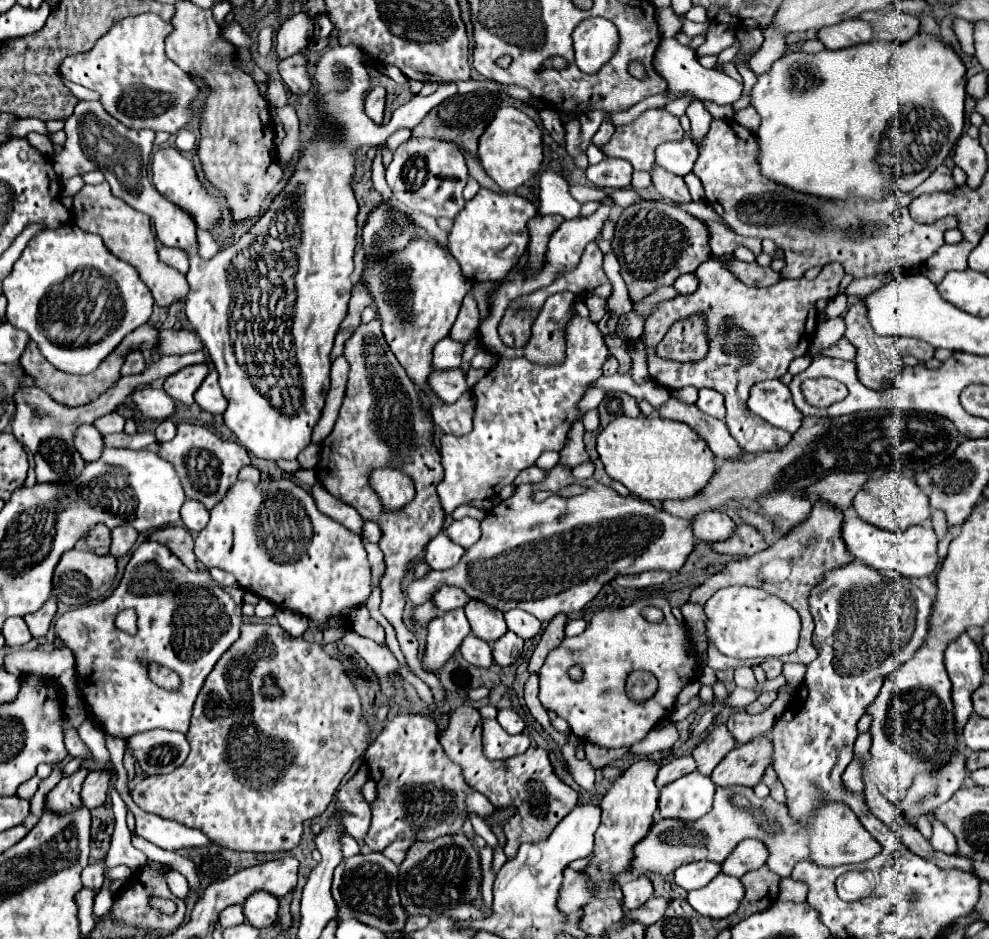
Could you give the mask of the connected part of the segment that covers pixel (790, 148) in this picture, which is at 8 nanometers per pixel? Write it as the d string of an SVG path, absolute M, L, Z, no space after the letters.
M918 32L910 40L898 44L898 42L880 42L872 40L866 44L856 44L844 50L822 50L818 54L790 54L780 60L776 60L768 74L758 76L758 82L752 90L752 106L762 116L762 124L756 132L756 138L760 140L760 168L764 176L770 180L776 180L778 184L796 188L800 192L812 192L816 196L828 196L844 200L848 196L862 196L862 198L882 198L884 188L896 190L898 194L914 190L918 184L922 184L950 154L954 142L960 138L964 128L964 98L966 98L966 66L960 60L960 56L954 52L954 48L936 38L928 32Z

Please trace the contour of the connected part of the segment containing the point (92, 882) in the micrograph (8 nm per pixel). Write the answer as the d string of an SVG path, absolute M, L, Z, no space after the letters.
M98 860L94 864L88 864L82 872L82 884L86 888L94 888L94 890L100 890L102 888L102 882L104 882L104 860Z

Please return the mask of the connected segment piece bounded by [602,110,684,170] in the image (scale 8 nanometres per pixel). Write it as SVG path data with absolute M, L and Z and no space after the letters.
M646 110L636 122L628 124L628 126L618 126L614 136L610 138L610 142L602 148L602 152L612 158L628 160L634 166L634 170L652 170L656 146L660 146L662 142L674 142L674 140L682 140L682 138L684 138L684 130L682 130L678 118L670 116L666 110Z

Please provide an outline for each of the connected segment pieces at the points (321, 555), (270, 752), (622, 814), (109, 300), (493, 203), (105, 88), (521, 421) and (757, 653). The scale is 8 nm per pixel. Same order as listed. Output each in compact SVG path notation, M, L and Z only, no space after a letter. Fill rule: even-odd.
M286 478L266 480L264 488L250 480L236 480L226 496L210 510L208 526L196 536L194 554L206 568L220 568L234 574L244 590L274 602L278 608L298 612L314 624L324 624L346 608L360 606L372 592L372 568L362 538L340 522L324 516L312 496Z
M242 624L240 638L216 662L216 668L208 674L208 678L206 678L206 682L204 682L198 698L196 698L190 730L188 730L186 738L190 742L190 754L184 760L184 764L180 768L176 768L174 772L170 772L170 774L148 776L142 782L138 782L134 786L134 790L130 792L132 800L142 810L146 810L150 814L158 814L162 818L176 820L176 822L180 822L180 824L184 824L188 828L202 830L216 844L222 844L222 846L228 846L228 848L234 848L234 850L246 850L246 852L256 852L258 854L258 852L292 850L294 846L298 846L298 842L302 840L302 834L304 834L304 822L320 816L328 808L328 804L332 802L332 796L338 790L342 778L350 772L352 764L370 746L372 728L362 720L362 704L360 704L360 696L356 692L354 682L346 676L344 666L336 658L330 658L320 648L320 644L306 642L304 638L292 638L278 624Z
M642 758L634 762L628 770L624 770L624 774L612 784L612 788L600 800L602 822L594 834L594 860L584 872L590 880L596 882L598 898L606 894L612 878L616 878L622 872L628 872L632 846L646 836L648 828L654 822L654 812L658 808L658 788L654 780L656 780L658 770L660 770L658 760Z
M64 224L34 236L6 276L4 296L8 298L6 320L18 330L28 332L38 344L40 354L52 366L68 374L90 374L96 370L126 334L148 322L154 306L154 298L148 286L140 280L136 268L108 252L98 234L86 232L76 224Z
M480 188L478 194L466 202L464 210L454 218L454 226L448 234L448 246L452 256L458 260L462 274L470 282L484 280L504 280L506 274L516 268L522 254L528 248L530 232L528 220L538 216L538 210L522 196L516 194L498 194L490 188ZM510 244L518 246L518 254L514 258L500 258L498 252L508 248Z
M156 14L124 18L90 52L64 58L60 70L68 80L96 90L106 112L124 126L176 134L188 124L190 104L198 88L192 76L182 72L164 54L164 38L170 30L172 26Z
M574 316L564 328L564 338L566 338L568 352L562 364L540 366L530 362L524 356L500 358L496 366L490 368L488 374L472 388L472 394L476 398L472 432L466 436L446 434L440 440L440 456L442 456L442 466L446 474L438 486L438 496L442 500L442 508L446 514L452 514L454 508L470 500L494 498L504 486L512 484L522 470L526 470L528 466L534 466L542 452L546 450L560 452L566 446L572 424L580 420L578 402L584 398L588 388L602 376L602 366L608 360L610 352L604 344L604 336L600 334L600 330L590 318Z
M734 586L716 592L706 604L708 640L732 658L778 658L790 654L798 646L800 616L780 598L748 586Z

